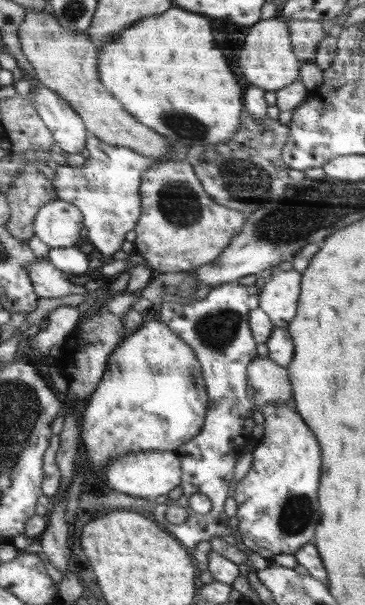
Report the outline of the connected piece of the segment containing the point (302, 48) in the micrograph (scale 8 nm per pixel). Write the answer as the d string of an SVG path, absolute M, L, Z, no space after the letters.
M289 20L289 33L296 57L303 63L315 63L315 54L321 40L329 33L323 29L321 21L295 21Z

